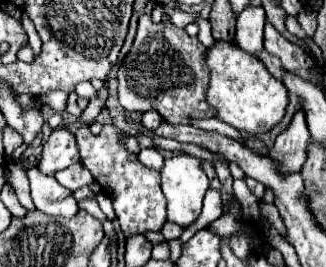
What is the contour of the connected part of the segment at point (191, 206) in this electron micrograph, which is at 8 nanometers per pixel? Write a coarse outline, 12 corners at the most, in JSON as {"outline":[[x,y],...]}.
{"outline":[[195,156],[161,168],[167,220],[189,226],[201,214],[209,178]]}

